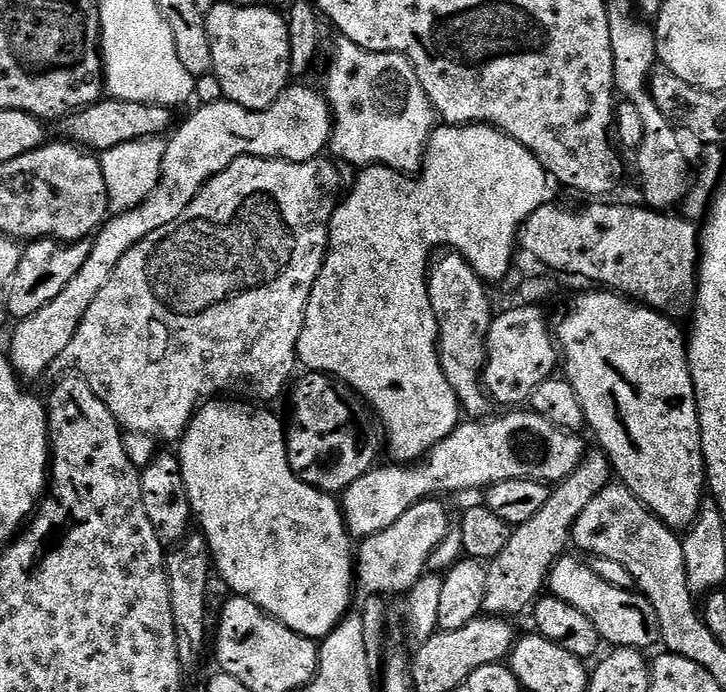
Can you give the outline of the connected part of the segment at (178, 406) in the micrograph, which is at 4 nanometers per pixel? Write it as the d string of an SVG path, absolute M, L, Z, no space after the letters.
M267 156L238 158L224 172L219 172L213 180L209 180L190 202L190 206L186 206L186 210L182 210L182 214L170 222L170 226L162 226L162 230L154 230L154 234L142 238L142 242L135 244L124 255L122 262L118 262L114 274L110 274L110 282L102 286L102 294L90 302L90 310L86 310L86 318L82 318L74 338L70 338L70 346L66 346L62 360L63 363L73 364L76 367L73 369L84 376L86 382L90 382L90 390L94 390L94 394L106 402L110 414L114 414L121 429L146 434L161 441L176 442L183 437L202 401L207 402L217 394L245 392L248 395L245 397L252 402L276 400L283 392L285 395L293 379L292 371L298 368L298 338L302 334L310 290L322 270L324 255L328 253L328 227L341 195L340 172L335 168L337 165L331 159L324 159L290 162Z

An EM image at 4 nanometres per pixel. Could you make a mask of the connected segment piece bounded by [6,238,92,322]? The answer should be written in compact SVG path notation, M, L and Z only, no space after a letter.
M33 240L21 251L18 270L14 270L14 278L8 287L8 303L6 311L13 316L13 321L19 322L30 318L30 314L38 314L42 306L54 302L62 290L82 270L82 262L92 249L88 240L61 242L59 240Z

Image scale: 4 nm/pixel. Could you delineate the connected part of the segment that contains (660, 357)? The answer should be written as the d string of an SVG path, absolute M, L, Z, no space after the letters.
M592 290L596 292L584 292L576 300L576 305L572 308L572 313L561 322L560 325L555 325L554 336L558 341L559 351L562 353L562 372L563 375L569 380L574 386L574 394L578 394L578 400L582 402L582 410L584 411L584 423L592 432L596 435L599 451L605 452L608 455L608 460L612 464L613 473L618 477L619 483L626 485L635 496L643 502L650 510L655 514L658 519L668 525L673 530L687 530L689 526L695 522L697 516L700 514L700 504L706 498L706 473L704 471L704 455L702 454L702 434L700 433L700 415L698 414L698 406L696 405L696 387L692 381L692 375L688 369L688 345L686 343L685 333L680 333L681 325L677 321L673 320L671 316L655 309L646 308L643 304L637 304L628 299L627 296L621 296L619 292L613 292L611 290Z

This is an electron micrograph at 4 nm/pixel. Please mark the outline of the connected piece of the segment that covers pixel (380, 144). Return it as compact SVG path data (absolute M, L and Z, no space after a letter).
M343 38L338 42L324 89L334 121L331 155L348 164L381 164L399 172L419 173L436 115L413 64L396 52L362 50Z

